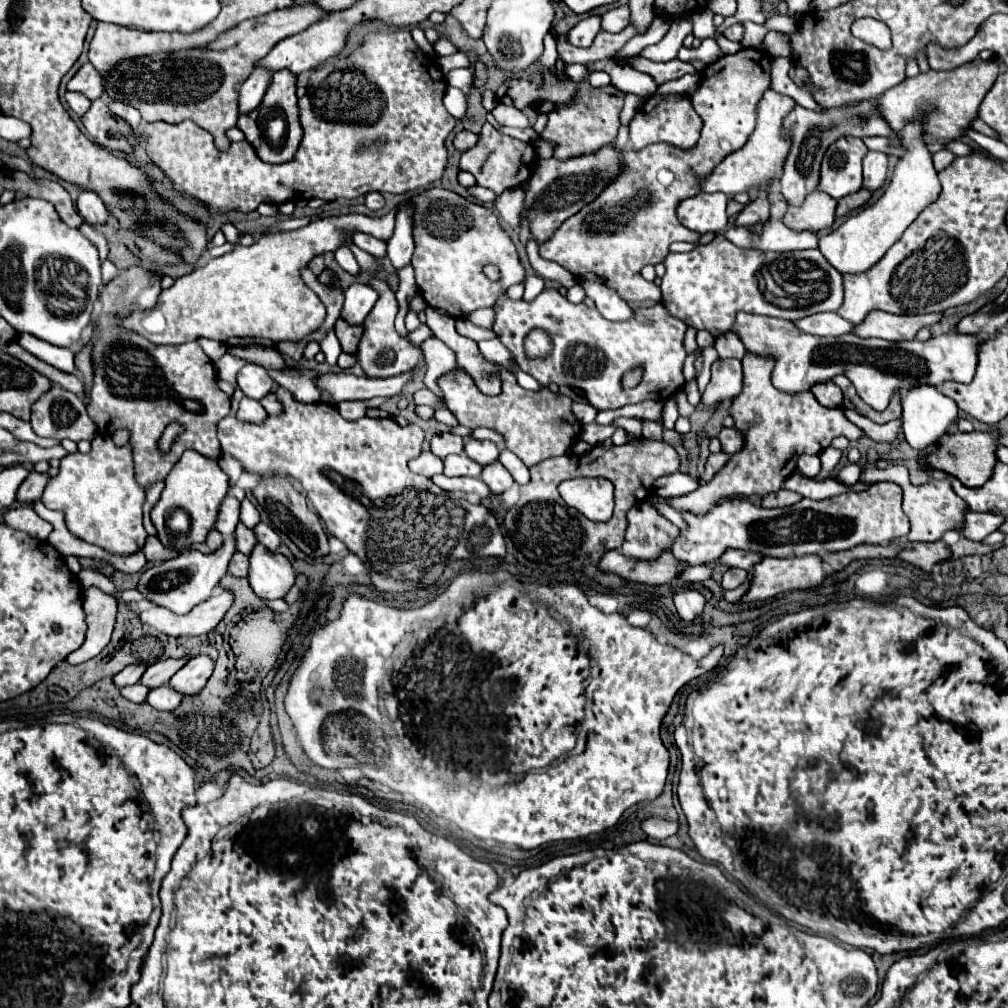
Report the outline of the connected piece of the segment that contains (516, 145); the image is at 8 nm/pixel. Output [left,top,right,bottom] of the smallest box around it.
[460,122,536,194]

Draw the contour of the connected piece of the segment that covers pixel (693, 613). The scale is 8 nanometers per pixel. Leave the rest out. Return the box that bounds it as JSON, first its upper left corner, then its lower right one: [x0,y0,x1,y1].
[674,588,706,622]

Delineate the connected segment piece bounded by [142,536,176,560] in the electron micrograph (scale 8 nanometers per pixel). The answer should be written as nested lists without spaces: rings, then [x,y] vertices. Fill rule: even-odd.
[[[150,536],[150,538],[146,540],[146,546],[142,548],[142,552],[146,554],[148,560],[152,560],[152,558],[156,558],[156,560],[166,560],[166,558],[176,556],[176,554],[168,554],[168,552],[160,546],[160,540],[158,540],[156,536]]]

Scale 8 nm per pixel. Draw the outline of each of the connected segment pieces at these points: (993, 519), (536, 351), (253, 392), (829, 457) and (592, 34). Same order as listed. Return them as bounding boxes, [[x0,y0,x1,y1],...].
[[958,512,1006,540],[524,330,552,358],[238,364,274,400],[812,446,842,482],[568,16,602,46]]

